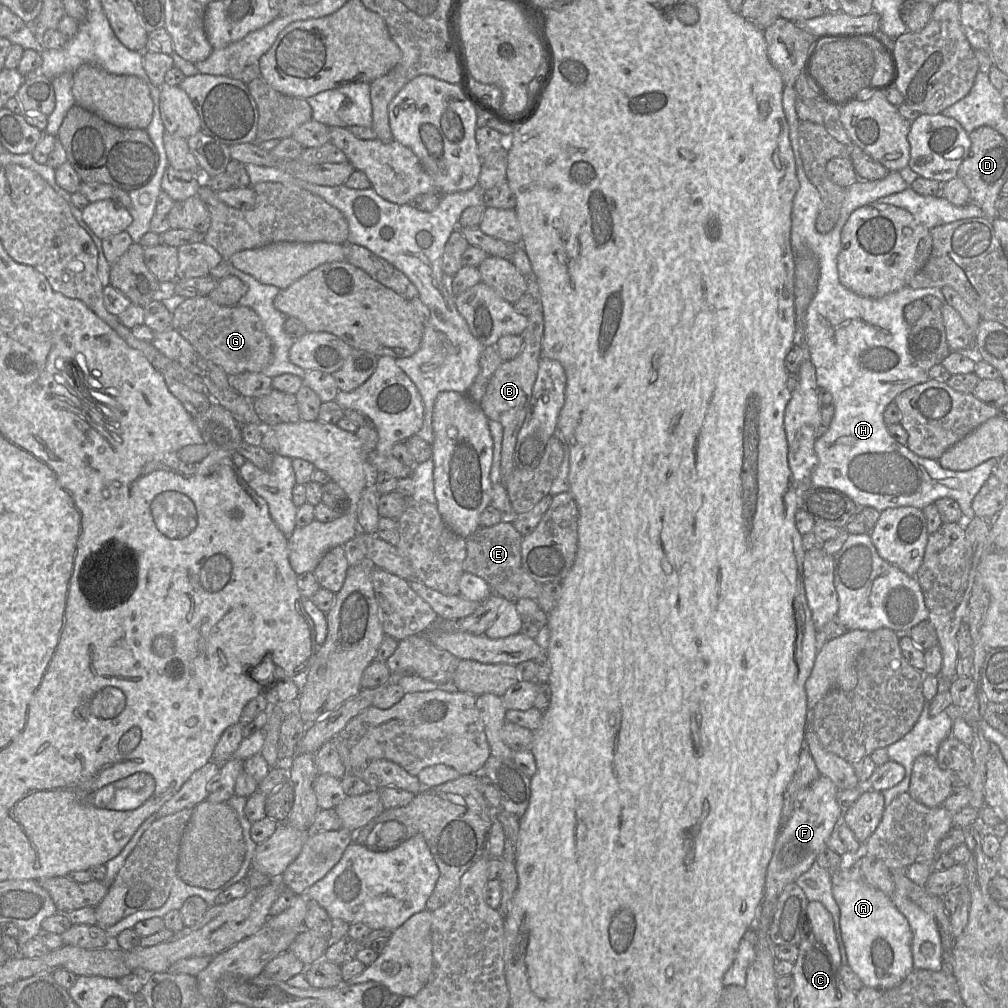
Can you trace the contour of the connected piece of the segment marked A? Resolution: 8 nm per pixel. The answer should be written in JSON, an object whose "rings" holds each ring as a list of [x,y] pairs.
{"rings":[[[850,858],[832,872],[832,894],[840,908],[840,927],[848,964],[863,986],[889,989],[900,984],[914,970],[911,952],[913,935],[906,917],[896,908],[890,896],[868,885],[858,876]]]}

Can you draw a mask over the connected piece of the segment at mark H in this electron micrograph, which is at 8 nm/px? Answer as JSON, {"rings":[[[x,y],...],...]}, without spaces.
{"rings":[[[784,85],[782,103],[789,126],[789,137],[799,181],[799,188],[794,196],[791,212],[791,245],[795,257],[812,255],[818,263],[817,290],[807,309],[804,343],[815,367],[817,384],[820,389],[831,392],[835,408],[834,417],[827,432],[815,441],[818,464],[812,474],[812,484],[815,487],[826,487],[839,491],[850,497],[858,506],[873,507],[880,512],[887,508],[904,506],[923,510],[937,499],[952,498],[959,504],[962,515],[964,514],[972,520],[975,517],[972,509],[973,498],[992,474],[998,459],[990,458],[967,471],[944,469],[937,460],[920,457],[912,452],[907,445],[898,443],[889,434],[888,425],[884,422],[883,415],[886,406],[898,394],[929,380],[929,370],[937,364],[935,361],[916,360],[910,354],[908,335],[912,325],[909,325],[904,318],[904,307],[927,295],[935,296],[943,303],[945,302],[943,293],[940,288],[936,287],[913,289],[907,286],[881,298],[869,298],[857,295],[841,284],[837,269],[837,259],[841,249],[841,232],[852,212],[865,206],[865,203],[859,203],[850,197],[847,189],[840,217],[834,228],[828,233],[819,233],[816,230],[815,221],[821,208],[821,197],[818,189],[806,176],[801,160],[798,136],[800,120],[796,113],[796,100],[797,94],[794,86]]]}

